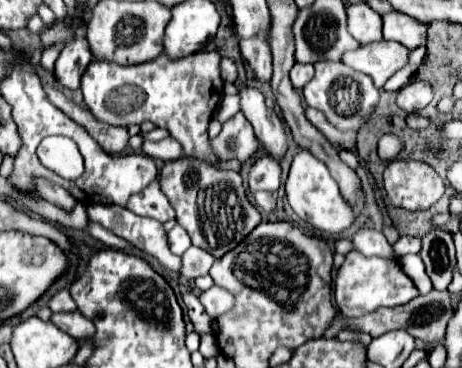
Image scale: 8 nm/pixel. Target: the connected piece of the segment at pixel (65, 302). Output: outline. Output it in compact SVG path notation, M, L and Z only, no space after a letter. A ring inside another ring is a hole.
M60 290L60 292L50 300L48 306L50 306L52 312L68 312L68 310L76 310L74 300L70 298L68 290Z

